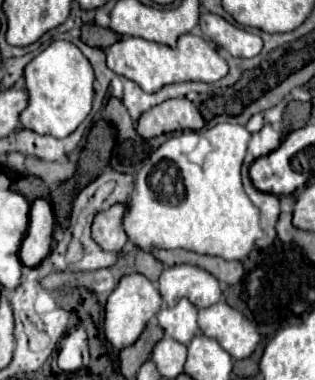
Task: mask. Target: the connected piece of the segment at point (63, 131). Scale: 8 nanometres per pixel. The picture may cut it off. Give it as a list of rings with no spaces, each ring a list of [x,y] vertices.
[[[68,41],[50,43],[38,57],[34,57],[26,65],[24,79],[28,93],[28,107],[20,115],[24,129],[32,129],[40,135],[66,137],[76,131],[76,127],[92,109],[94,73],[86,57],[82,57],[80,49]]]

